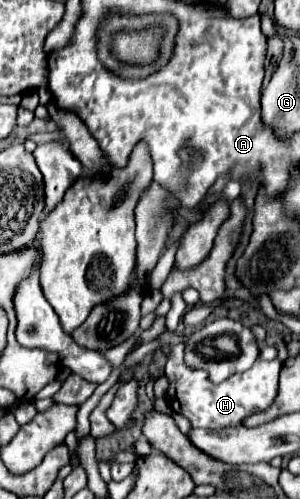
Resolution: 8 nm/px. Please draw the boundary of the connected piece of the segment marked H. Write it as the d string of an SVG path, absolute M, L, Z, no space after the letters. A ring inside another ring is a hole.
M172 346L172 354L166 362L166 376L170 380L170 386L166 390L166 402L172 410L182 414L190 420L192 428L226 428L226 426L238 426L242 420L254 412L266 410L276 394L278 394L278 372L282 368L282 362L276 360L258 360L250 370L230 376L228 380L214 384L206 380L204 370L190 368L184 362L184 346Z

